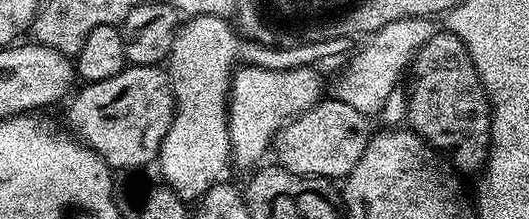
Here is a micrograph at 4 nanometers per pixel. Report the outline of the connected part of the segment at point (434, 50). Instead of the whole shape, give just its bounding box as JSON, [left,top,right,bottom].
[407,31,493,174]

